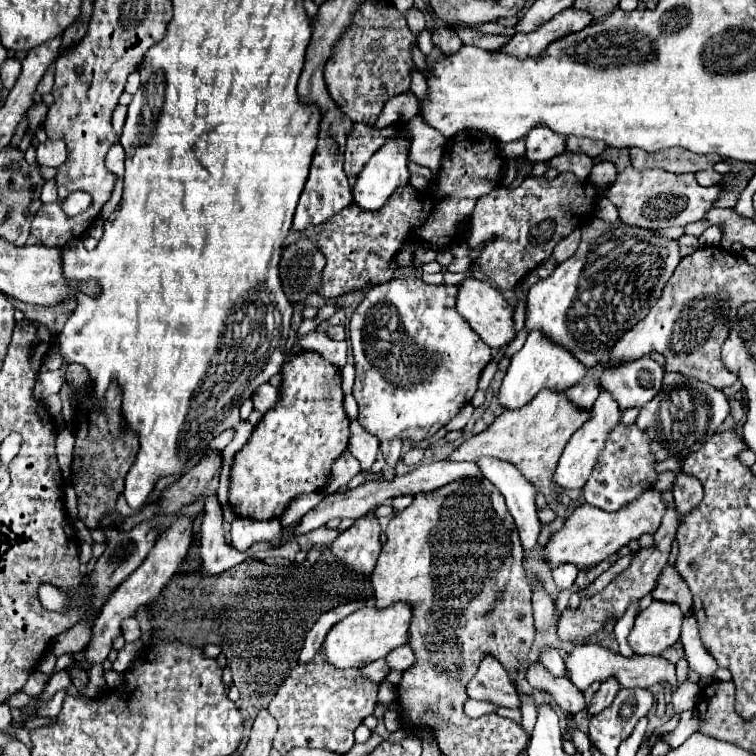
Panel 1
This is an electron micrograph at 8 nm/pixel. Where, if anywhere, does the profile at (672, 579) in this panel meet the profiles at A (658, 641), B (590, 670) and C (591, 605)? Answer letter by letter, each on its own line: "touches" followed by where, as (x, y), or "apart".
A: touches (668, 602)
B: apart
C: touches (658, 578)

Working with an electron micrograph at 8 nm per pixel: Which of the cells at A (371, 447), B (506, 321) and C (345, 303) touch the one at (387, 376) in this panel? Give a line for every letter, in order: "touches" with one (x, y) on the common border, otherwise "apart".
A: touches (372, 434)
B: touches (469, 323)
C: touches (358, 304)

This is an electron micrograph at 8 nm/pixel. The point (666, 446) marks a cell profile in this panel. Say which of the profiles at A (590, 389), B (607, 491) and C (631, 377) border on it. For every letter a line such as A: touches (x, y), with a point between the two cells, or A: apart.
A: apart
B: touches (649, 441)
C: touches (653, 397)

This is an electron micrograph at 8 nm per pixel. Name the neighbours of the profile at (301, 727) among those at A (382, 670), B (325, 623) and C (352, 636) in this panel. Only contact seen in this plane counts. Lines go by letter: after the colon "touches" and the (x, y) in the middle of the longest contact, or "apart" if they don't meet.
A: touches (367, 680)
B: touches (312, 658)
C: touches (336, 666)

